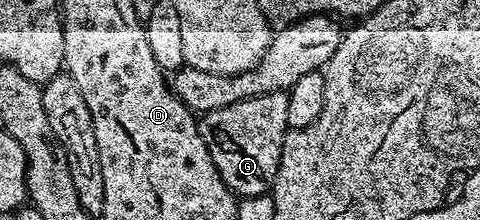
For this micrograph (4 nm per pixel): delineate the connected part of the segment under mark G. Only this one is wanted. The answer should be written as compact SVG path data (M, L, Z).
M270 92L253 98L245 98L241 102L233 102L233 106L225 106L221 110L204 112L198 117L199 133L229 190L236 197L266 196L271 191L271 183L275 181L277 166L281 162L281 146L288 134L289 98L287 92Z

